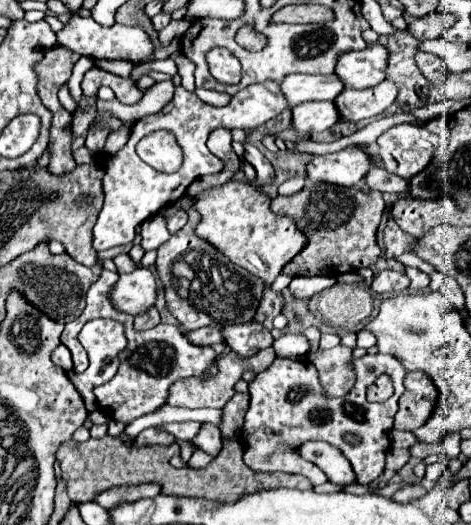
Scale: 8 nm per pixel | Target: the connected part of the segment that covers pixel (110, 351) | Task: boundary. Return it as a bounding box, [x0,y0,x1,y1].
[67,320,127,412]

